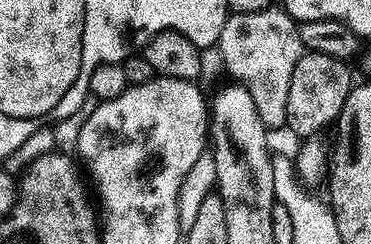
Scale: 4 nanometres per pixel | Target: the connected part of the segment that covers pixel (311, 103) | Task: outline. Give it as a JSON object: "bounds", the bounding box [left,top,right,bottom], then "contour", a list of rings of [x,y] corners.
{"bounds":[286,51,353,138],"contour":[[[304,51],[293,70],[293,78],[289,82],[289,106],[287,107],[286,127],[292,128],[299,138],[313,138],[322,128],[327,128],[338,121],[341,110],[345,106],[345,98],[349,98],[353,87],[351,72],[344,61],[329,58],[329,54],[317,54]]]}

